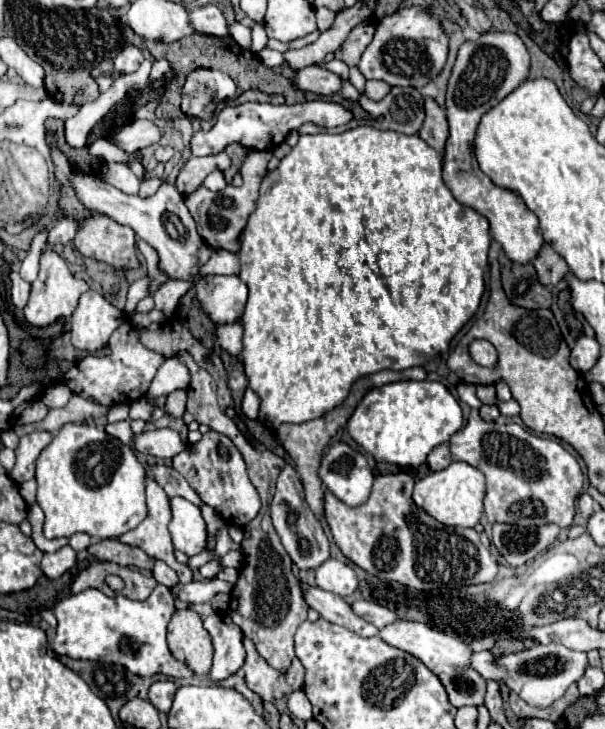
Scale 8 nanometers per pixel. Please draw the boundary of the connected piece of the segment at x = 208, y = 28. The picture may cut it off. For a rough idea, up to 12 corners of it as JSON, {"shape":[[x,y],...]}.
{"shape":[[214,4],[194,8],[188,16],[194,32],[222,38],[228,24]]}

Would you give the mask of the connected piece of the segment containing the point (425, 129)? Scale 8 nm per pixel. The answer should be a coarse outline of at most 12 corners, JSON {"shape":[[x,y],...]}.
{"shape":[[424,98],[424,124],[418,136],[442,154],[448,138],[446,114]]}

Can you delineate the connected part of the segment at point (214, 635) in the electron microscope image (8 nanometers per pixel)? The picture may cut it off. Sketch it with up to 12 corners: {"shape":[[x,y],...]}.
{"shape":[[228,612],[204,620],[214,646],[210,678],[232,676],[246,658]]}

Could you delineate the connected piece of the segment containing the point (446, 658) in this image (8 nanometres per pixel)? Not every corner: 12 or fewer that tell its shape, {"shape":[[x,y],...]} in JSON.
{"shape":[[400,620],[380,638],[432,670],[452,706],[482,706],[486,680],[458,636]]}

